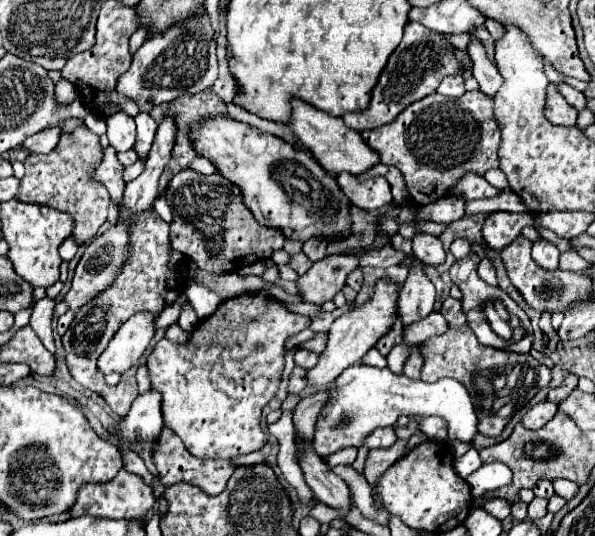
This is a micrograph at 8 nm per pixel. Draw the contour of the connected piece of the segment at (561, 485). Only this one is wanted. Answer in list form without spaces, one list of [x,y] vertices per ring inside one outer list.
[[[554,479],[554,493],[560,495],[562,499],[570,501],[576,495],[576,491],[578,491],[576,483],[572,483],[568,479]]]

